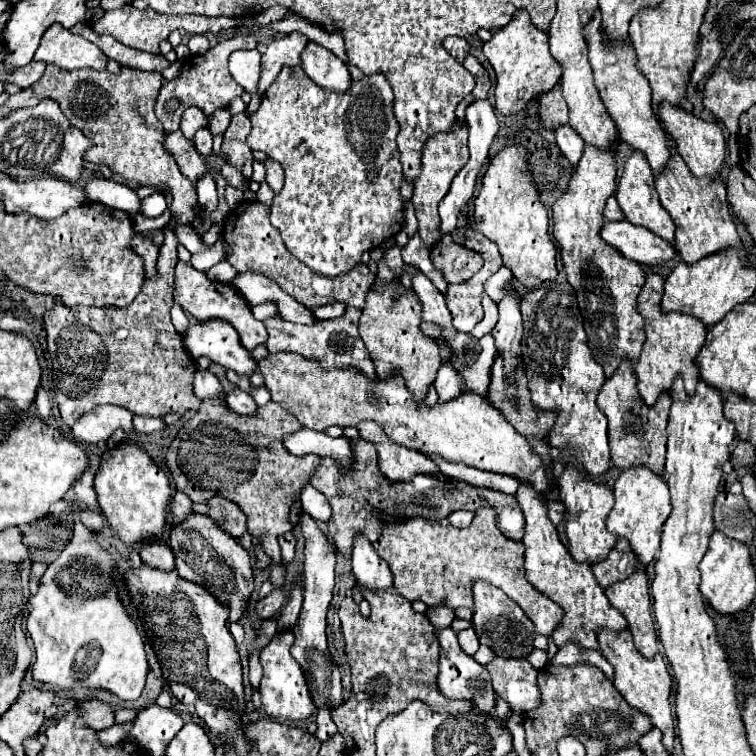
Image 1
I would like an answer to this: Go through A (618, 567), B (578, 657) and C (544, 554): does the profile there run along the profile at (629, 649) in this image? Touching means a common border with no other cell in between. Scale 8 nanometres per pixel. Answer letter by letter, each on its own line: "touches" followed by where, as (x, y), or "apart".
A: apart
B: touches (609, 663)
C: touches (607, 629)

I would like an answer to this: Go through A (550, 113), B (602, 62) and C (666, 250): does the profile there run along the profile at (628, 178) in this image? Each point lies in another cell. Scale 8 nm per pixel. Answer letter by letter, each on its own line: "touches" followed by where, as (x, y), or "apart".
A: apart
B: touches (646, 160)
C: touches (650, 230)

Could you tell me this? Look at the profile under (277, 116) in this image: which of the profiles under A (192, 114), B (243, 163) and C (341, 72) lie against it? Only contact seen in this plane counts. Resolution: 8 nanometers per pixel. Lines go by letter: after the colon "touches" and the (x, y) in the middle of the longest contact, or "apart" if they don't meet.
A: apart
B: touches (249, 132)
C: touches (323, 86)

